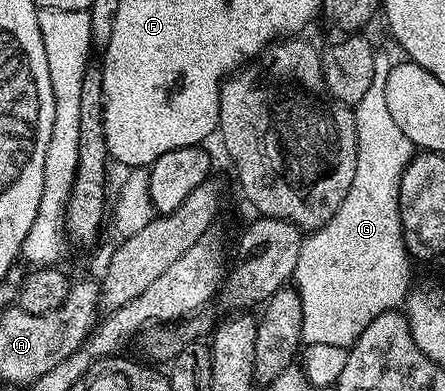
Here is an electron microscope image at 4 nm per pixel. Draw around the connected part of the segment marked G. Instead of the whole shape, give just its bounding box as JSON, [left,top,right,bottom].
[292,52,416,348]

